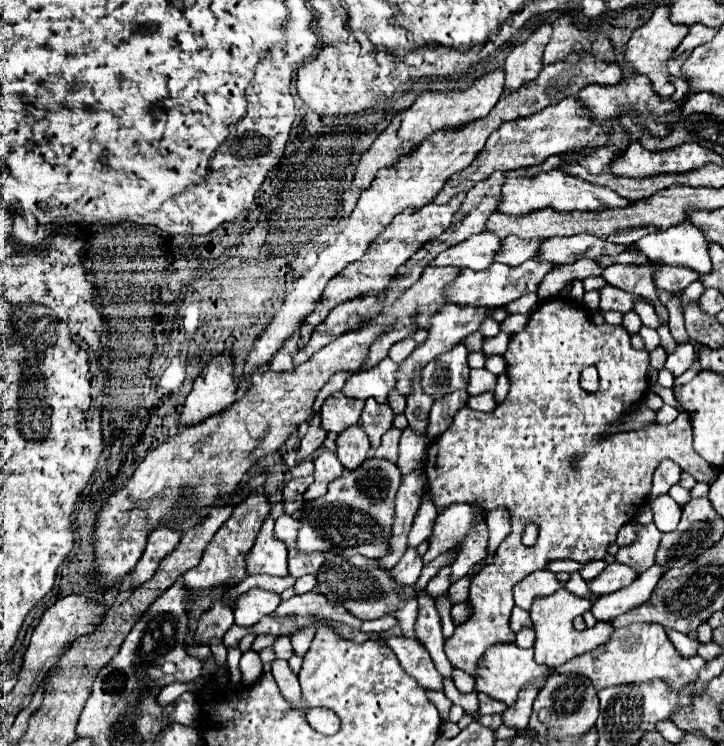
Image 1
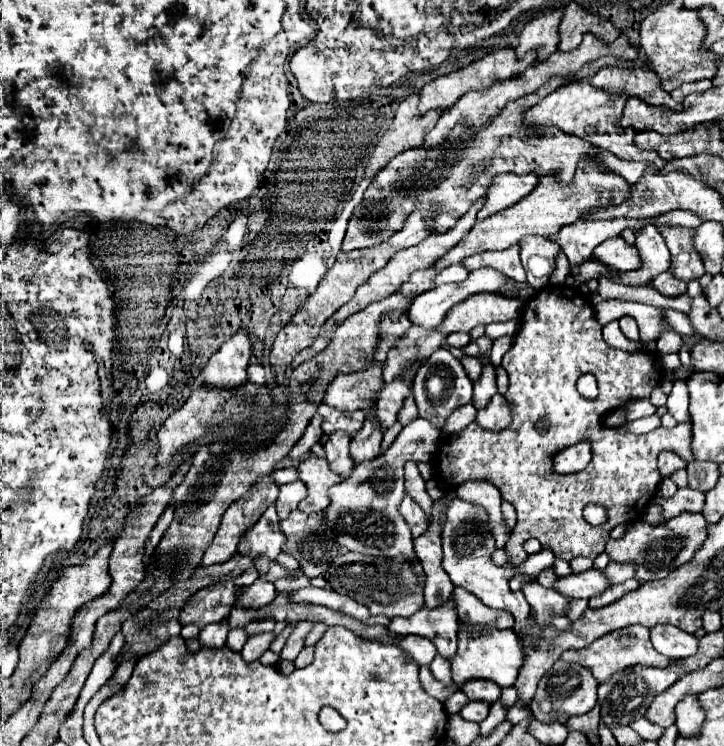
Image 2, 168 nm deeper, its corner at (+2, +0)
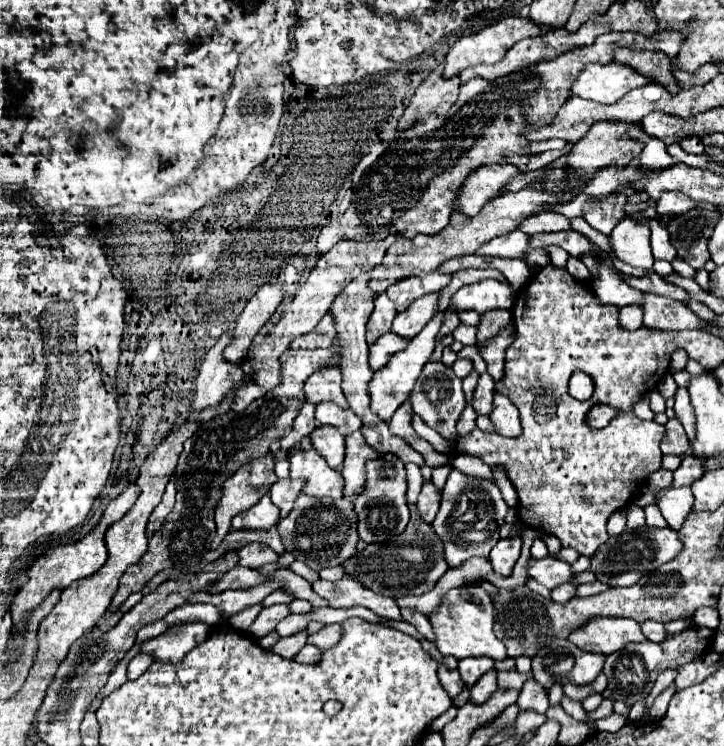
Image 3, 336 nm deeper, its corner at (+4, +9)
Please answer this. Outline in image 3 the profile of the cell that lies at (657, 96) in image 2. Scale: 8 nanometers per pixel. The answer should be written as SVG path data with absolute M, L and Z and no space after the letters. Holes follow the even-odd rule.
M617 47L615 61L637 69L645 77L663 85L669 93L681 91L681 87L677 85L675 77L673 77L673 71L671 71L671 59L667 55L663 55L663 51L647 51L647 49L639 51L639 49L629 49L629 47Z

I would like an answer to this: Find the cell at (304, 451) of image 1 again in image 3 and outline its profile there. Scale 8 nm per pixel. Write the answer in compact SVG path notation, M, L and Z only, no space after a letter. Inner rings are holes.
M303 403L301 411L299 411L295 423L293 423L291 433L281 439L281 449L283 449L283 451L291 449L291 447L293 447L295 443L299 443L303 437L311 435L311 431L313 431L315 427L317 427L317 421L315 421L315 405Z

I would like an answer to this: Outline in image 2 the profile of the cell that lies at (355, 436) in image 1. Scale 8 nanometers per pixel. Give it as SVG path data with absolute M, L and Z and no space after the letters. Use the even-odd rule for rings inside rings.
M333 432L325 444L325 458L329 462L329 468L343 478L347 478L355 466L353 458L349 456L349 444L351 436L347 432Z

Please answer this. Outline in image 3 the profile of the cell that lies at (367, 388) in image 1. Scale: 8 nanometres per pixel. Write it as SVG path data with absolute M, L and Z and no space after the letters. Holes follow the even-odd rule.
M327 367L311 375L305 383L305 399L309 403L333 401L343 409L349 409L349 403L341 391L341 371L339 367Z

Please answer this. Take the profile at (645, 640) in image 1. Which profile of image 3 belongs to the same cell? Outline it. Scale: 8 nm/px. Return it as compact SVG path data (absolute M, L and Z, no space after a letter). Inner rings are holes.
M591 619L583 627L575 629L569 635L579 649L591 653L609 655L613 651L623 649L631 641L645 641L641 627L633 619Z

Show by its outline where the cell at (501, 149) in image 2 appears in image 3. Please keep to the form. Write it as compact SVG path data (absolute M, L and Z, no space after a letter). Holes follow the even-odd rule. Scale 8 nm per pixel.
M633 31L607 33L599 35L591 47L565 51L555 59L515 71L515 75L493 81L469 79L447 115L427 115L427 119L419 119L415 127L403 131L403 135L363 173L349 209L321 229L317 237L319 255L341 239L379 241L387 235L407 239L419 233L439 233L455 211L455 197L463 179L483 163L503 161L505 151L529 155L525 151L529 141L519 137L519 131L523 131L525 123L531 123L537 129L551 123L559 107L569 99L567 91L571 91L575 75L579 75L585 65L613 61L617 45L665 51L673 59L679 53L683 39L687 39L687 35L681 31L657 31L651 39L635 35Z

